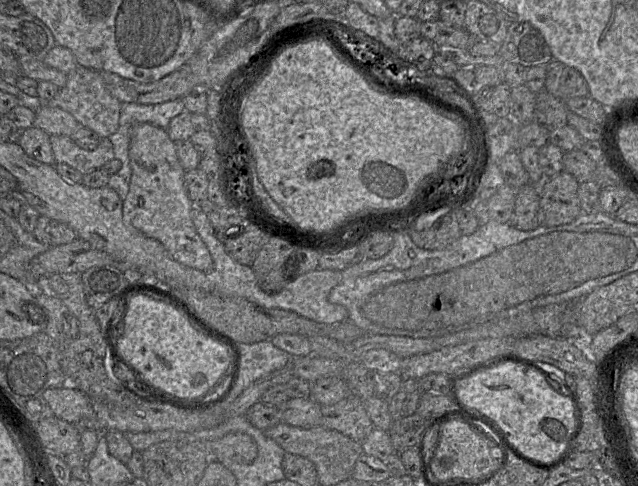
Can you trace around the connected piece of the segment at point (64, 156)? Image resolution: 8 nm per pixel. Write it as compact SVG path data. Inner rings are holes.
M63 135L50 136L50 143L56 163L69 165L83 175L100 169L115 159L109 138L102 138L94 150L85 150L70 137Z

